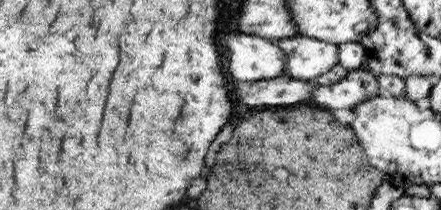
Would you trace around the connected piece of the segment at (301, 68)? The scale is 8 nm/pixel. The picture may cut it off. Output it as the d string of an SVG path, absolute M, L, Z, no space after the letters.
M302 35L275 41L287 54L283 75L299 80L314 80L339 63L339 45Z

